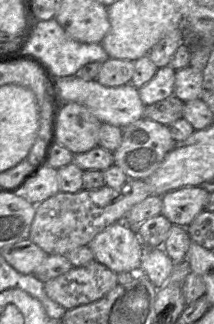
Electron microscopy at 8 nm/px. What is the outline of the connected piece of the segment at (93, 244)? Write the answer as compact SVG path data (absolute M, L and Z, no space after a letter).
M116 222L107 226L87 246L92 250L95 261L116 274L139 273L144 244L135 233L135 228L125 222Z

